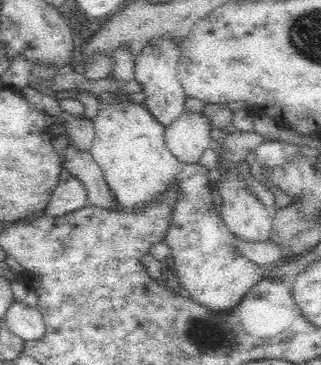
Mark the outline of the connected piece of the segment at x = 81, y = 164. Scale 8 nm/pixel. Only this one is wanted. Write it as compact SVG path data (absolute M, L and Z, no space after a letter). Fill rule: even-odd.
M70 141L66 146L64 157L66 160L64 168L68 174L72 174L83 183L88 204L111 210L117 201L104 180L101 168L94 162L92 154L76 149Z

